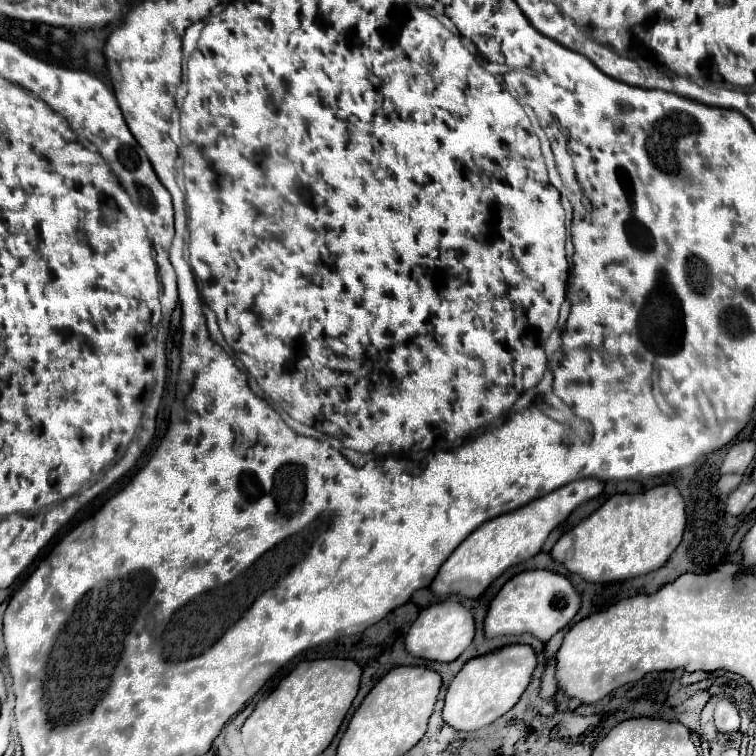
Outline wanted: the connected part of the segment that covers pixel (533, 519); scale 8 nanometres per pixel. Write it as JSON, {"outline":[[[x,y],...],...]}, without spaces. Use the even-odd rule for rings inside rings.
{"outline":[[[597,479],[573,481],[571,485],[565,485],[545,497],[539,497],[521,509],[515,509],[511,513],[499,515],[483,523],[439,567],[439,573],[431,583],[431,591],[439,597],[461,595],[461,597],[477,599],[509,567],[535,557],[541,551],[541,545],[549,537],[549,533],[555,527],[559,527],[575,507],[597,497],[601,491],[603,491],[603,483]]]}

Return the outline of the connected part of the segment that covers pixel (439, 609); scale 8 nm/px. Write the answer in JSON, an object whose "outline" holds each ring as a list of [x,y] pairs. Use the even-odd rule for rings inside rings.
{"outline":[[[443,601],[443,603],[435,603],[421,609],[419,617],[415,619],[415,623],[411,625],[405,637],[405,649],[419,659],[451,663],[469,647],[469,643],[473,641],[473,635],[475,635],[473,615],[459,603]]]}

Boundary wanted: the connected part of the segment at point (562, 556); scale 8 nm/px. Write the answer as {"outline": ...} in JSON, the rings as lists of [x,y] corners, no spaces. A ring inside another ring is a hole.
{"outline":[[[661,485],[639,495],[613,495],[593,515],[565,533],[551,557],[589,583],[611,583],[647,575],[663,567],[685,531],[685,501],[677,487]]]}

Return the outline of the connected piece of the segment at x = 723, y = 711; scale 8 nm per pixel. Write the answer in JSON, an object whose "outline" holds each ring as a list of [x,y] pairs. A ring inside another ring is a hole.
{"outline":[[[721,699],[715,707],[715,727],[719,733],[737,733],[739,731],[739,713],[727,699]]]}

